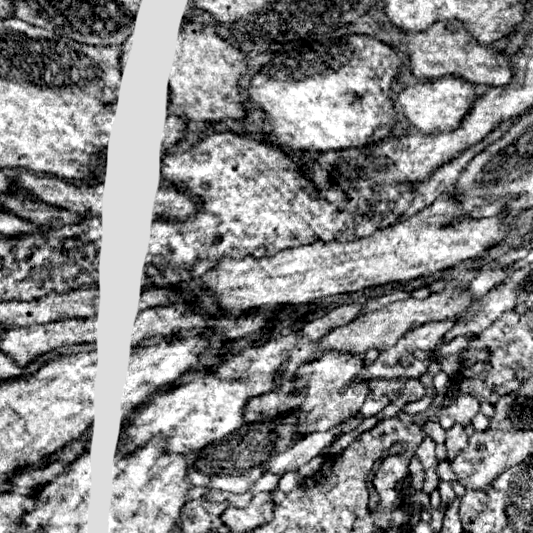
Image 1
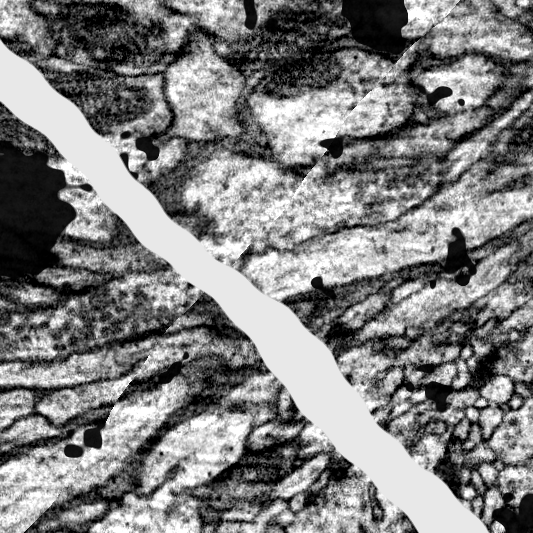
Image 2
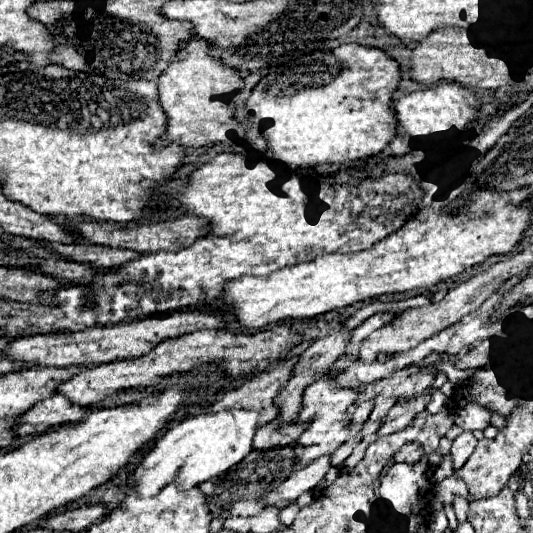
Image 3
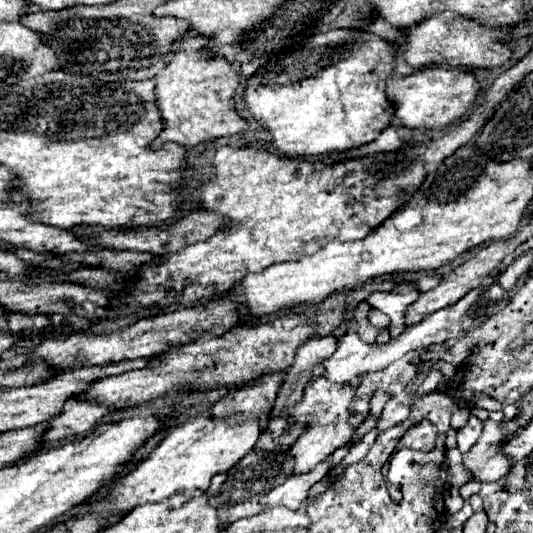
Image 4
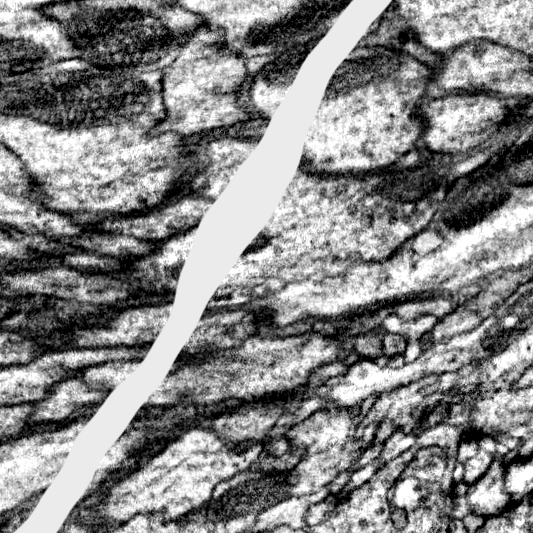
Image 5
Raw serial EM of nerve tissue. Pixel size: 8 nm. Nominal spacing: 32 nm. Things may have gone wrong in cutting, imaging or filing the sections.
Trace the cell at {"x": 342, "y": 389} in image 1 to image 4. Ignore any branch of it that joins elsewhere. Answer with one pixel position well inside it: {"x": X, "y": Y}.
{"x": 330, "y": 411}

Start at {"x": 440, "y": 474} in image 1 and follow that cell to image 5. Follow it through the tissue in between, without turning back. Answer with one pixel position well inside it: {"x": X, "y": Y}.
{"x": 461, "y": 509}

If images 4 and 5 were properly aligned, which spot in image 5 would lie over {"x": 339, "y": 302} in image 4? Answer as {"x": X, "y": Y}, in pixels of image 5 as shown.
{"x": 356, "y": 325}

